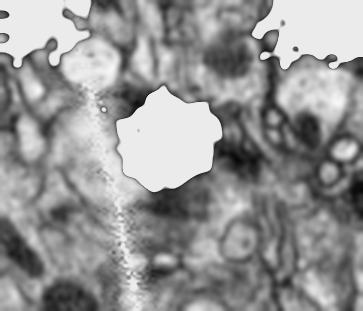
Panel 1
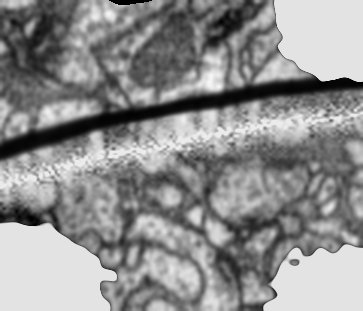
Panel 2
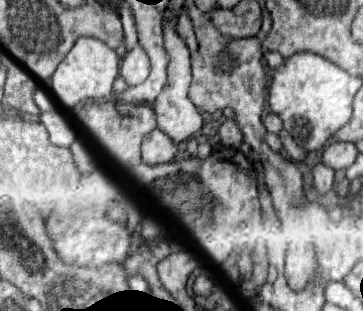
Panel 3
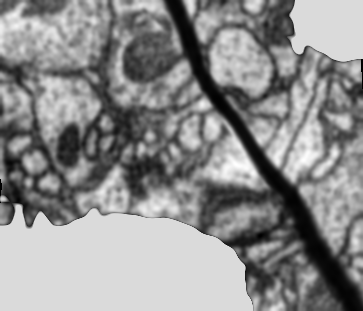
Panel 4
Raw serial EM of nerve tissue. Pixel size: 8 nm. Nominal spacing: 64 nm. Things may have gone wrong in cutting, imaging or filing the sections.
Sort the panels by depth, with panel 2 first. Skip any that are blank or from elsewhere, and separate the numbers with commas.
2, 4, 1, 3

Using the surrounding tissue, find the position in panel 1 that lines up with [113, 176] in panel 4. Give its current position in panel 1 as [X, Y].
[266, 169]

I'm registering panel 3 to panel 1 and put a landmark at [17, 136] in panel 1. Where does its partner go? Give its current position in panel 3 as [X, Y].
[45, 129]

